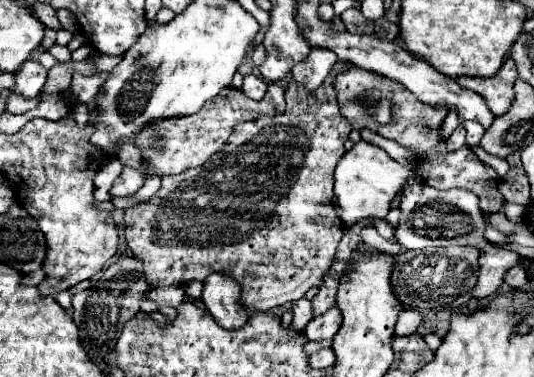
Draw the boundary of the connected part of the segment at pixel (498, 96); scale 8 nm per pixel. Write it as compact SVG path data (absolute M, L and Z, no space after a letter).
M511 56L503 62L499 72L491 78L457 78L457 84L461 88L473 90L481 94L489 106L489 110L495 116L501 116L509 110L511 100L513 100L513 84L517 80L517 66Z

